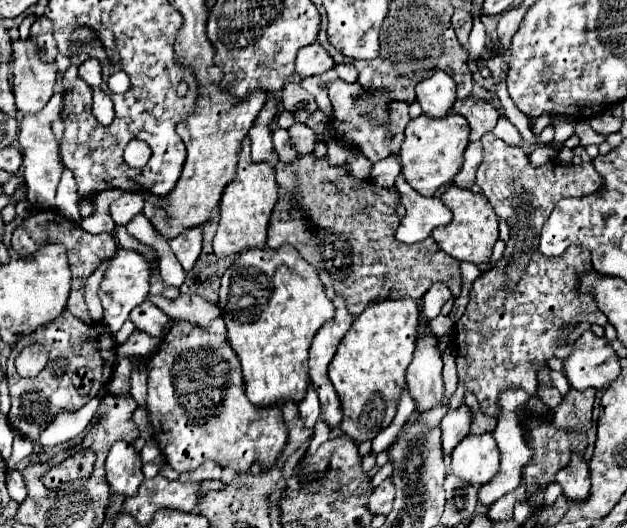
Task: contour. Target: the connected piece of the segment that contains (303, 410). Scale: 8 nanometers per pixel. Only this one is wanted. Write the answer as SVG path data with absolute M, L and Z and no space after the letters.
M312 384L308 386L304 400L298 404L298 410L300 410L300 418L306 424L306 428L314 428L314 424L320 416L320 400L318 400L318 394Z

